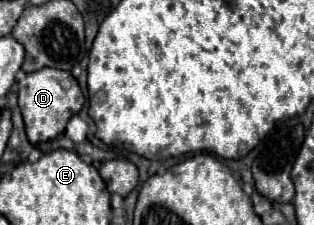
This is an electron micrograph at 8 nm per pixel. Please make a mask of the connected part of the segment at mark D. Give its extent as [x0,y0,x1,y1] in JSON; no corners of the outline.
[19,68,83,144]

